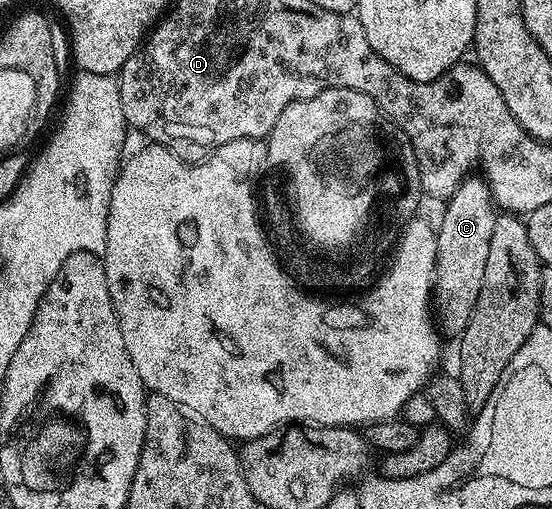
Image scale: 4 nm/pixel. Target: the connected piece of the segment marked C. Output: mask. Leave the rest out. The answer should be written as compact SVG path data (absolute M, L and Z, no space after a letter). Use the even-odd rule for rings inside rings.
M470 175L464 182L457 187L456 192L452 196L448 197L447 203L449 204L445 208L445 213L441 216L441 228L436 229L437 234L437 279L435 281L435 304L436 304L436 319L439 321L439 328L446 337L453 336L453 338L460 337L461 333L465 331L467 322L471 322L471 314L475 310L475 302L479 302L479 290L483 286L483 269L487 267L487 250L491 250L491 234L495 230L495 222L499 215L498 209L495 207L490 195L489 195L489 183L480 175Z

